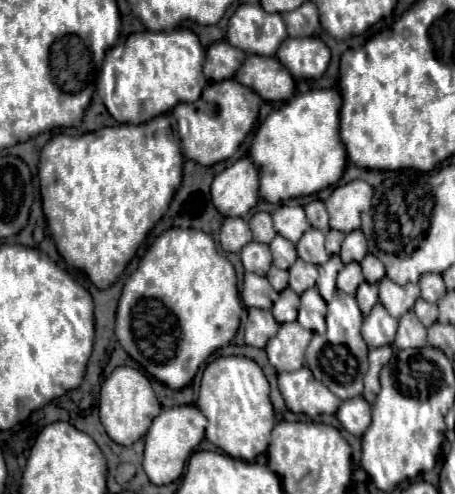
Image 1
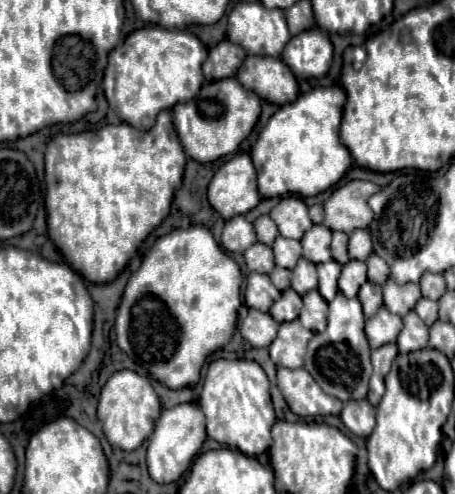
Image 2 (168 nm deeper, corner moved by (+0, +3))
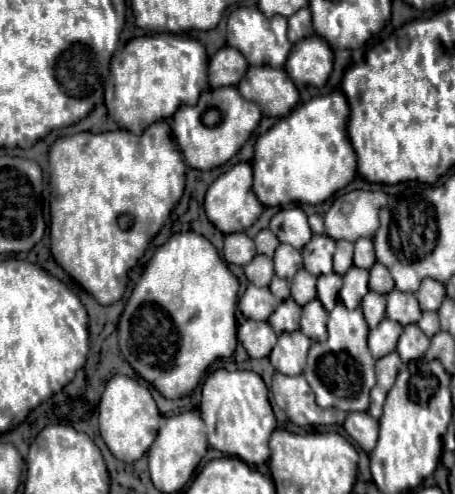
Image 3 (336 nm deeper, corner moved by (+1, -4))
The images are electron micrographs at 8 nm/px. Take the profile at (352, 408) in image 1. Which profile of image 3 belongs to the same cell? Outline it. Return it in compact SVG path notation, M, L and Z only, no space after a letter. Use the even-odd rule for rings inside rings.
M349 412L343 424L347 434L365 450L371 452L377 444L377 430L379 422L369 416L369 412Z

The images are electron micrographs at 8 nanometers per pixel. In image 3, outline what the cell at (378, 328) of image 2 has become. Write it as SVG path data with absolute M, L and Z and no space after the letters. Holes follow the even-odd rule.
M389 318L381 320L381 324L375 330L369 332L369 350L371 350L373 358L377 360L377 358L393 352L395 346L397 346L397 340L401 336L401 332L403 332L401 324L393 322Z

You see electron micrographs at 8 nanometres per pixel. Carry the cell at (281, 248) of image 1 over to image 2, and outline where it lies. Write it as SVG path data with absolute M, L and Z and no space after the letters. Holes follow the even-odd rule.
M278 237L272 245L274 249L274 257L276 257L276 265L284 267L284 269L294 269L294 265L298 263L298 259L302 257L302 245L296 239L286 239L286 237Z

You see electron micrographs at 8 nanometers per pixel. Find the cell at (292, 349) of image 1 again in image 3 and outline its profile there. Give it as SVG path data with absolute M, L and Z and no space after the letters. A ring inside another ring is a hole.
M283 332L269 356L273 368L287 376L297 376L303 372L307 352L309 352L311 340L301 332Z

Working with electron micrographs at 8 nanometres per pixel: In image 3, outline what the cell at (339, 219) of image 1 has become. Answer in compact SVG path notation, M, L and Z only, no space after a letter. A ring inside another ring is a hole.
M353 190L341 194L331 204L325 218L325 234L333 240L355 242L359 238L373 238L379 228L379 210L387 204L387 194Z

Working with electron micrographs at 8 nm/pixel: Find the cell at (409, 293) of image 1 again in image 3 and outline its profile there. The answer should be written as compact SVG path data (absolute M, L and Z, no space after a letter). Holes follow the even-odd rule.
M393 290L387 294L387 318L399 322L401 326L415 324L421 318L421 308L415 294Z

